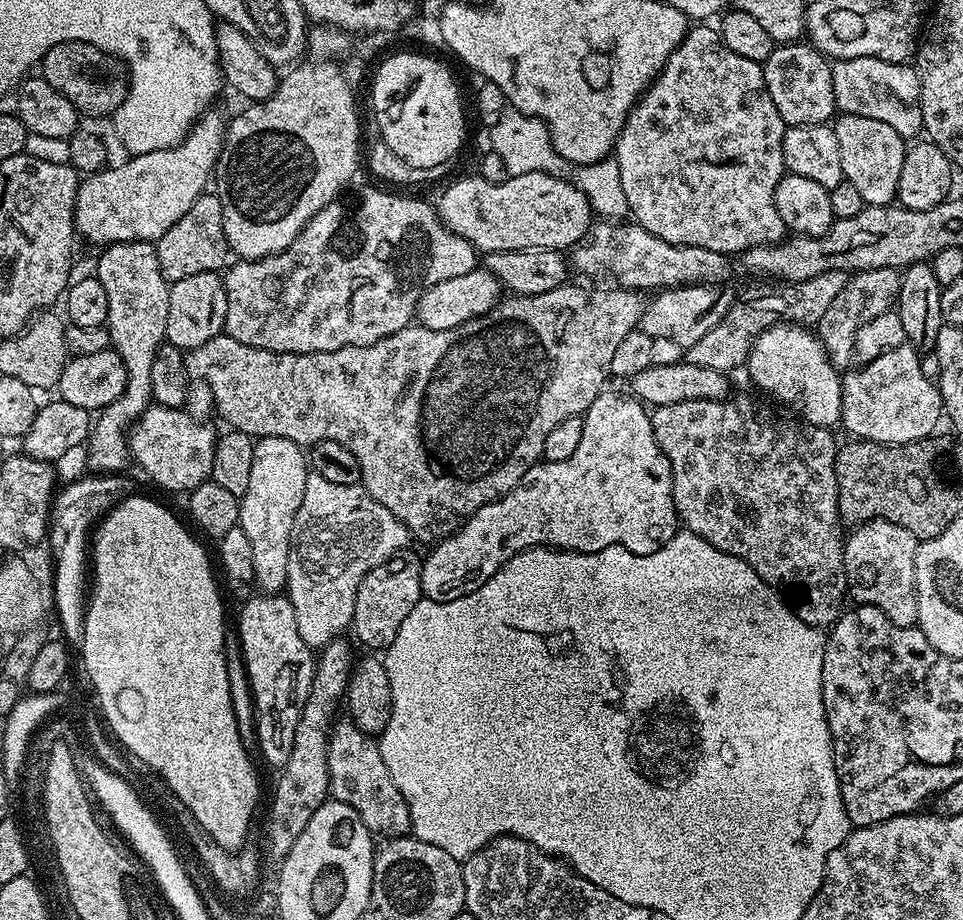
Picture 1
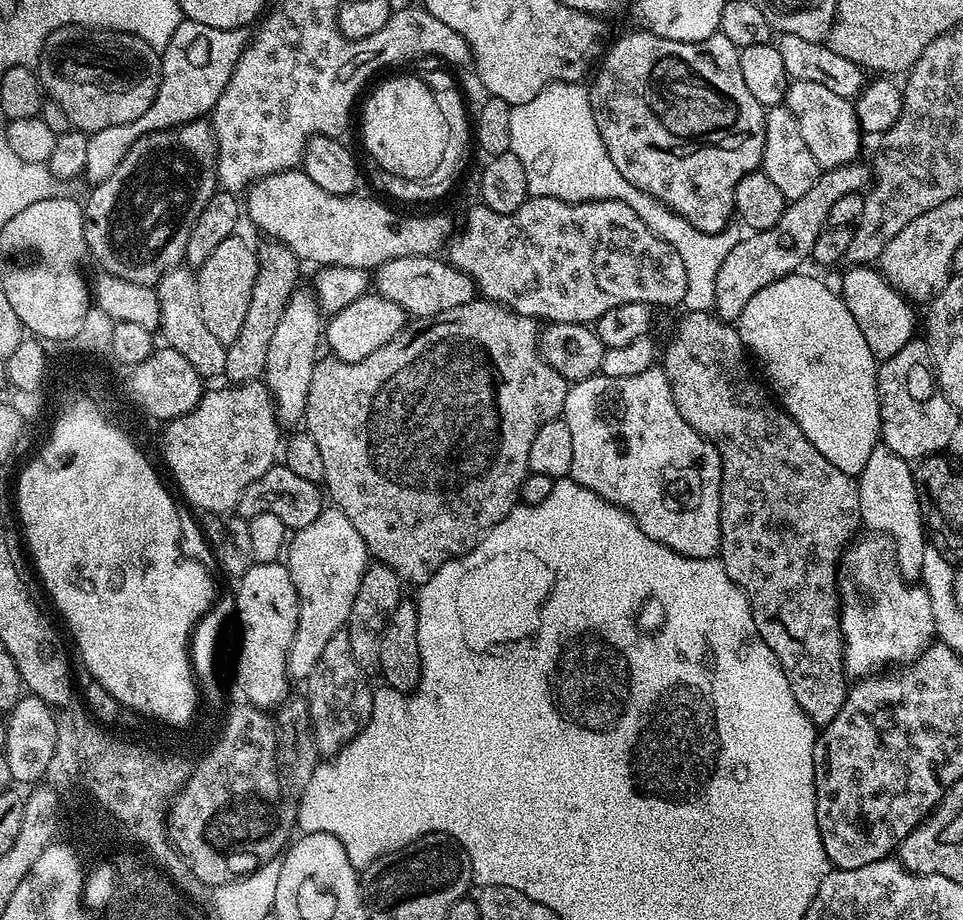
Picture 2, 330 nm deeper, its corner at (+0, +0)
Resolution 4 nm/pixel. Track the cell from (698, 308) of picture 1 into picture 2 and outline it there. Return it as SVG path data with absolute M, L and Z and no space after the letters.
M861 162L843 164L837 168L821 171L818 182L810 186L802 198L791 201L785 207L782 218L770 230L752 232L745 235L726 254L722 267L718 269L718 279L714 284L714 312L720 319L729 322L739 321L742 310L746 310L746 302L758 294L758 290L766 290L783 276L793 275L811 257L814 250L814 238L828 224L830 206L842 198L842 194L860 192L867 189L870 184L870 168Z

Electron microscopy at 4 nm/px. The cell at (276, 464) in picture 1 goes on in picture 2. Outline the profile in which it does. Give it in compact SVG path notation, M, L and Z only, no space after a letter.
M297 290L288 299L274 338L270 338L270 350L266 350L266 366L262 383L272 395L277 421L281 425L299 425L304 419L306 394L310 394L310 378L314 378L314 366L318 359L316 343L322 340L322 314L316 307L316 297L311 291Z

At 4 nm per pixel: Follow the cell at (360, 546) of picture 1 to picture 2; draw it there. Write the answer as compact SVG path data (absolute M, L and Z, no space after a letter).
M325 507L314 522L291 533L287 566L300 599L294 642L288 647L288 675L293 681L307 681L326 642L347 625L354 594L358 594L358 586L362 586L362 574L369 563L362 534L354 530L354 522L338 507Z

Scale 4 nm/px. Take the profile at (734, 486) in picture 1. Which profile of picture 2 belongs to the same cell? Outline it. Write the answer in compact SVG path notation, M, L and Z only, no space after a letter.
M685 311L683 315L684 317L676 324L676 333L673 334L668 349L664 352L662 367L670 382L670 390L674 394L674 406L678 406L678 414L682 414L682 418L686 418L686 422L691 428L698 430L698 434L702 434L702 438L706 438L716 447L724 467L724 481L720 487L719 563L723 564L729 578L746 594L754 618L756 635L763 638L766 646L770 646L770 650L778 658L778 662L790 682L790 690L794 694L798 706L808 715L808 719L812 721L813 725L823 726L833 720L838 714L838 710L842 710L842 702L847 698L850 687L844 669L844 635L840 629L840 594L836 587L836 577L840 567L840 558L844 555L845 548L853 543L854 537L857 535L855 532L861 531L862 528L860 499L858 498L860 486L857 477L842 474L842 470L838 470L838 466L826 462L824 455L815 448L814 442L810 442L810 438L806 438L804 431L773 399L769 389L763 383L760 385L756 381L756 376L752 373L751 366L748 365L749 353L745 349L739 331L729 321L720 319L712 312Z

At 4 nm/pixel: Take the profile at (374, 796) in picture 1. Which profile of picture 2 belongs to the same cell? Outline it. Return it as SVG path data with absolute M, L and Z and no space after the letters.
M347 631L333 634L330 642L322 649L314 670L306 681L306 699L308 713L312 723L312 738L317 753L321 757L331 758L354 739L372 713L373 685L368 685L369 677L354 662L354 653L350 650L350 638Z

